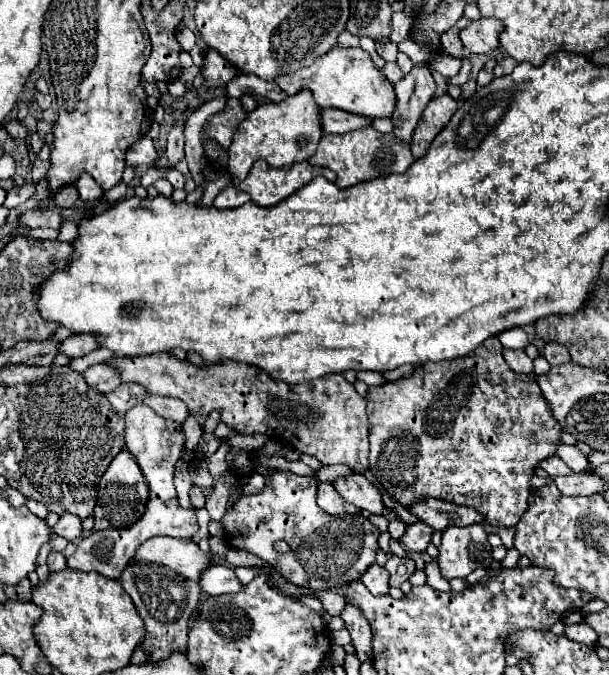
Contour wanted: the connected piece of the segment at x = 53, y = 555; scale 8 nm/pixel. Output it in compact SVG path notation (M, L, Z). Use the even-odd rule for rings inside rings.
M51 551L51 553L49 553L47 565L49 565L49 571L51 571L51 573L53 573L53 571L61 571L63 567L67 567L63 553L57 553L57 551Z

